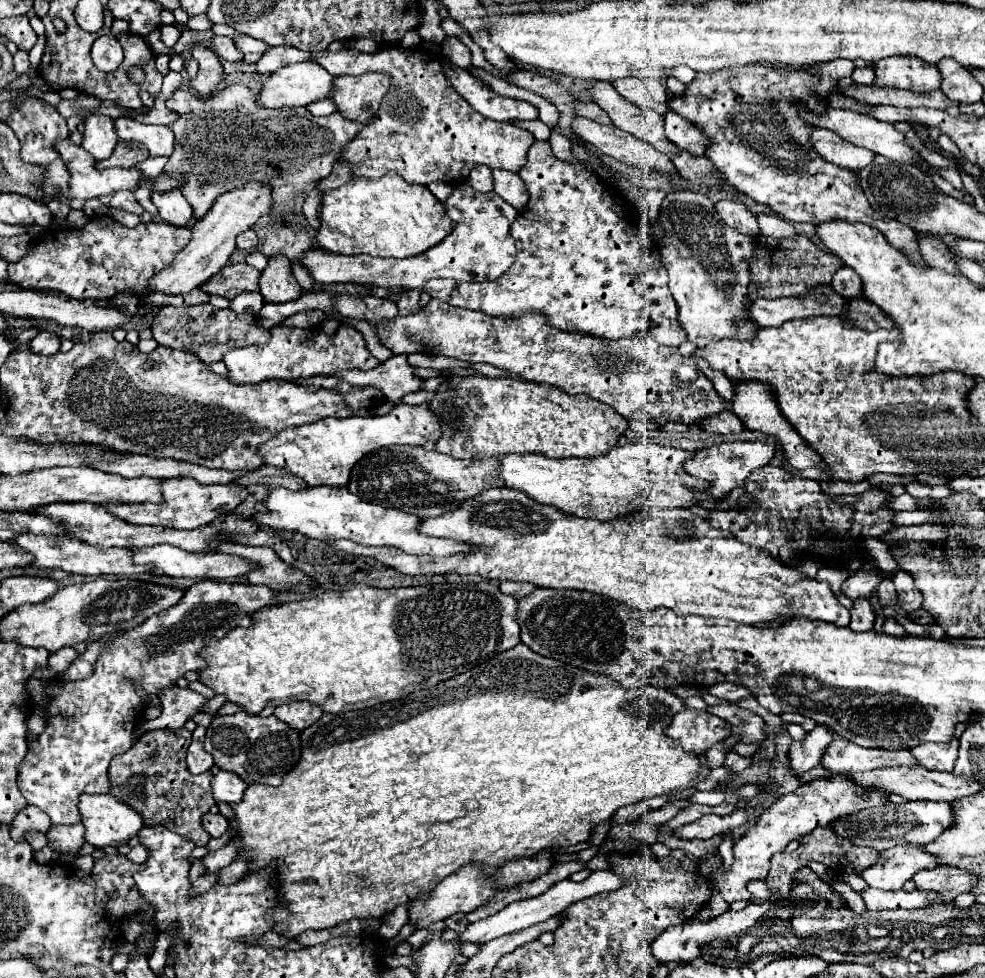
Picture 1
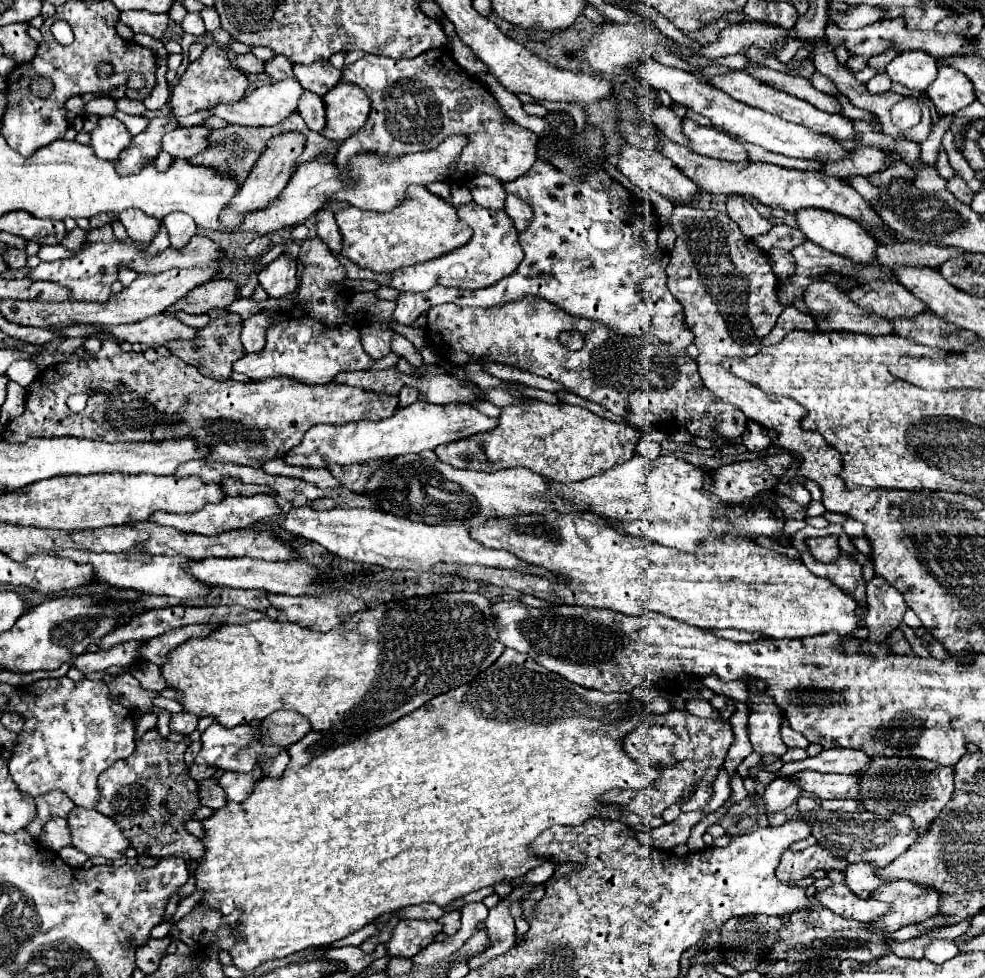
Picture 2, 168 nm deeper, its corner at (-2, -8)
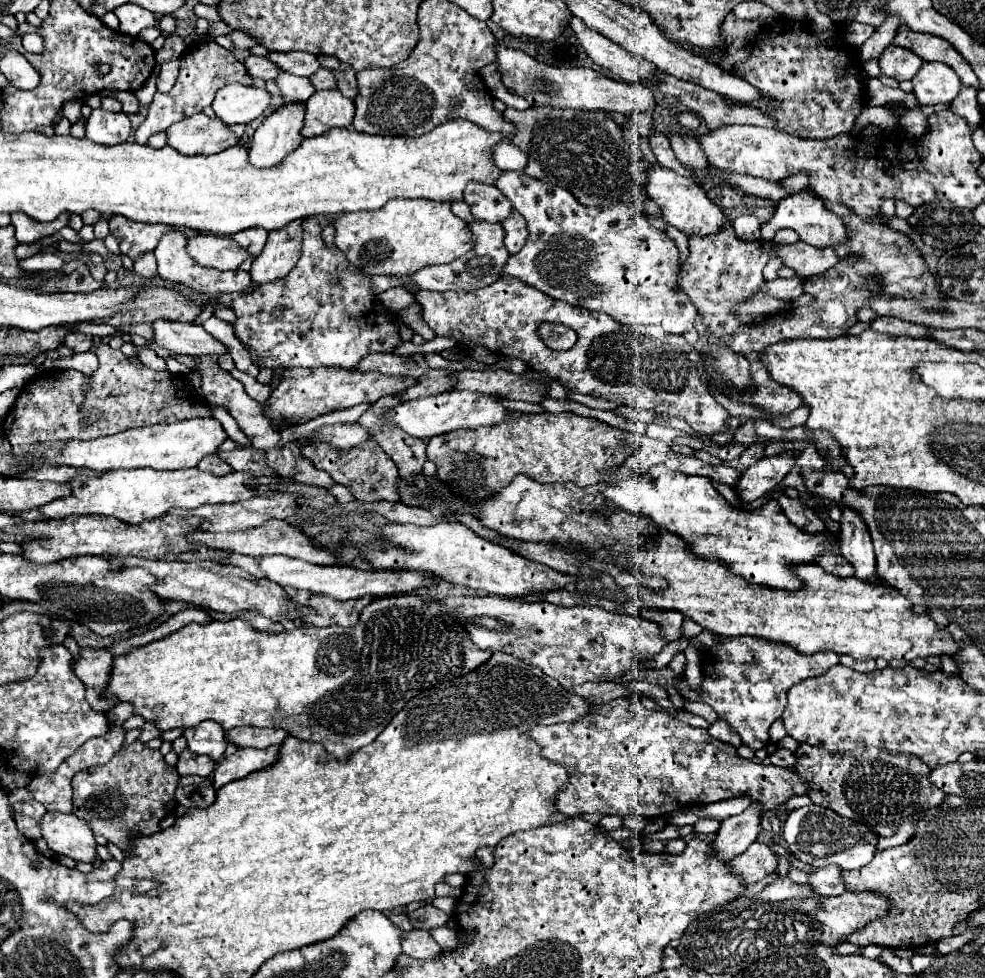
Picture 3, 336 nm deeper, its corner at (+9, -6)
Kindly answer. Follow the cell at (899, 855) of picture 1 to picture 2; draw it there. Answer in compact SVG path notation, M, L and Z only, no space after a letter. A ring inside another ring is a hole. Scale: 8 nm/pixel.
M865 862L849 864L849 868L845 868L843 874L845 874L845 884L849 886L849 890L855 896L861 896L861 898L871 896L871 892L875 888L885 884L885 880L879 880L875 876L875 866L873 864L865 864Z

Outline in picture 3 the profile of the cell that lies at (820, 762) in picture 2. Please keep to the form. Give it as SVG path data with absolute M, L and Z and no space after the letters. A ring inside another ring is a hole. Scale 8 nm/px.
M778 748L778 750L770 756L770 760L772 760L774 766L782 766L782 768L792 768L792 766L796 764L796 756L794 756L794 752L784 750L784 748Z

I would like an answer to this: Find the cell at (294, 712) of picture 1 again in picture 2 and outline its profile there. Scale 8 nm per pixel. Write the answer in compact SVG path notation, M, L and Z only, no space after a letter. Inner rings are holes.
M275 712L261 722L261 742L289 746L301 740L309 730L309 720L305 720L297 712Z

